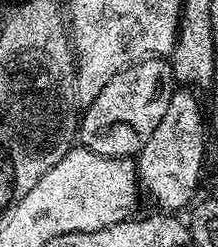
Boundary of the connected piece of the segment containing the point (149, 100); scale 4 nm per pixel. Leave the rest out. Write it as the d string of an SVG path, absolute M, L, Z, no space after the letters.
M163 57L146 58L112 76L92 104L80 114L80 142L87 150L109 158L134 158L148 142L176 89L174 70Z

